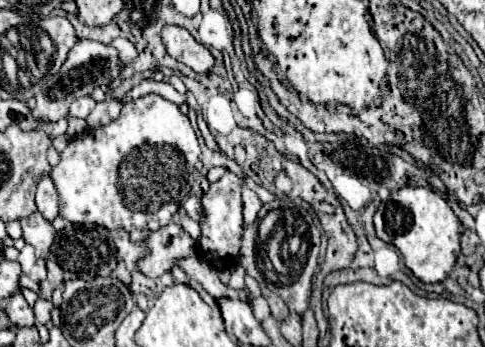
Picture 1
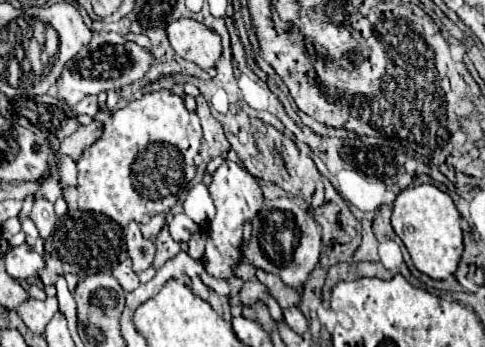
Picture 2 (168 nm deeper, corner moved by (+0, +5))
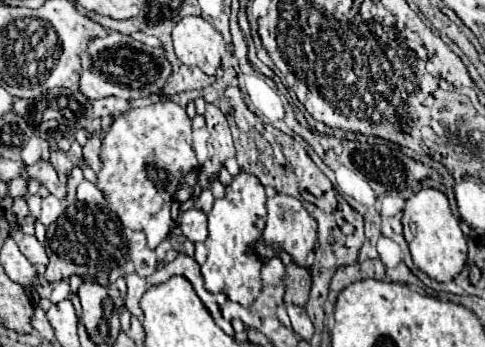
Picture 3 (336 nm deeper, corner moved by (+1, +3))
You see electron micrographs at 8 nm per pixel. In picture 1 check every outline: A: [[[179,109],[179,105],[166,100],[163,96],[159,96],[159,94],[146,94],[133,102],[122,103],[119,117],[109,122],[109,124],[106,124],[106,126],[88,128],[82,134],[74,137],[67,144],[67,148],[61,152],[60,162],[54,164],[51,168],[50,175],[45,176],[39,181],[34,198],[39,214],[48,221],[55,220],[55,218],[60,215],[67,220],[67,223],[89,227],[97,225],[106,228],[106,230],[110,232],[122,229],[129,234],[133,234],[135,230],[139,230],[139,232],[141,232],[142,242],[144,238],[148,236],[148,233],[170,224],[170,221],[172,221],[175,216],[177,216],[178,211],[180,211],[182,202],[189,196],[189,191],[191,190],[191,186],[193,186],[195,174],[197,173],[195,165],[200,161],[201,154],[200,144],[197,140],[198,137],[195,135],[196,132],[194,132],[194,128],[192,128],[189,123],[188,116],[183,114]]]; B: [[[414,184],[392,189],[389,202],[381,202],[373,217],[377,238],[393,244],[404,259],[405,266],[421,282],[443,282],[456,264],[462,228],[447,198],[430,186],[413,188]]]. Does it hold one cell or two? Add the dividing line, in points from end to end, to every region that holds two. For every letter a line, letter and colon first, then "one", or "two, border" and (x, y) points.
A: two, border (50, 174), (51, 182), (57, 194), (58, 212), (60, 214)
B: one

